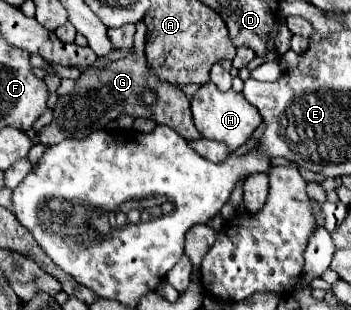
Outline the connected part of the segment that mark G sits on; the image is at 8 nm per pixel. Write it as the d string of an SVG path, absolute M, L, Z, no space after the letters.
M138 22L134 54L122 60L114 60L106 64L102 70L94 70L94 68L84 70L76 80L74 92L68 96L60 96L56 106L52 108L54 120L38 132L40 144L52 146L66 138L76 138L76 140L86 138L92 132L104 130L110 120L116 120L122 114L130 114L132 118L152 118L156 124L170 126L186 140L198 140L200 134L194 128L188 98L178 86L160 82L154 70L146 64L144 44L146 44L146 24Z

